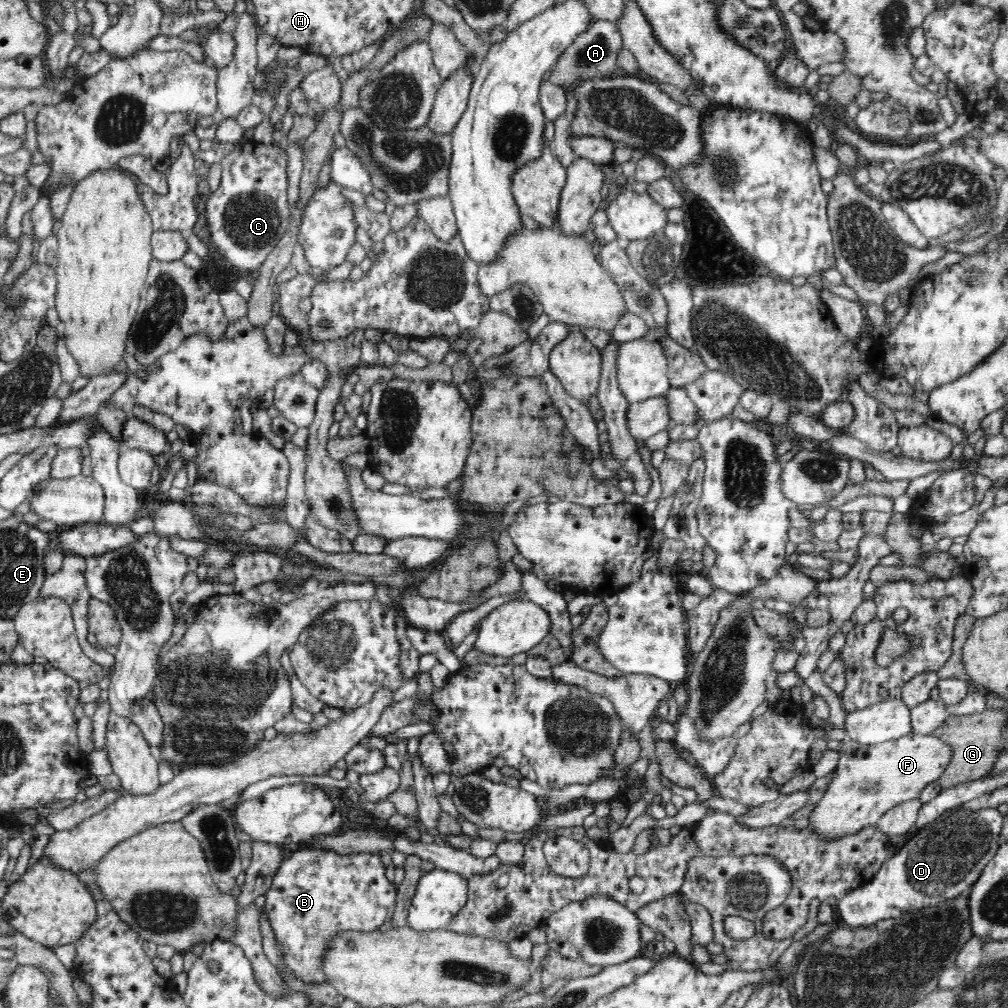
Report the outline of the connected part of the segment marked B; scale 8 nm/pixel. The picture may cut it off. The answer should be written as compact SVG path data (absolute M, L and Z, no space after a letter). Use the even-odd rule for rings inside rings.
M304 846L281 862L265 896L264 914L276 935L284 966L305 983L318 984L329 982L321 970L327 943L345 931L368 933L379 930L384 922L390 922L396 907L397 885L386 877L386 866L379 855L356 852L342 856L332 849Z

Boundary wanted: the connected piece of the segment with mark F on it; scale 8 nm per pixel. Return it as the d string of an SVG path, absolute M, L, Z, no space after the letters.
M910 732L898 740L877 745L860 744L848 739L836 755L836 777L808 817L808 827L829 841L876 825L877 820L891 808L919 799L922 790L944 774L950 760L952 747L932 734L917 735Z

